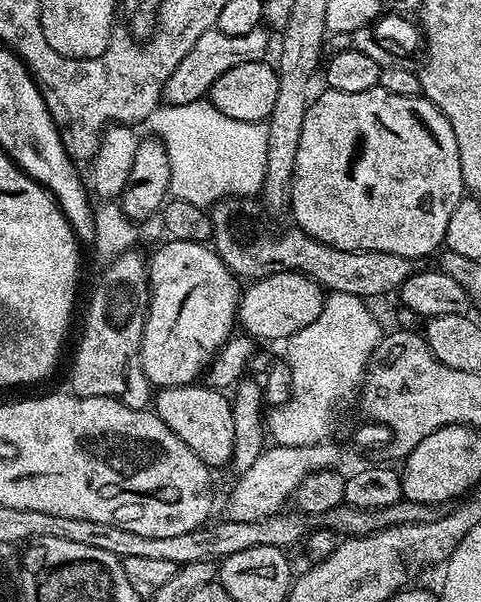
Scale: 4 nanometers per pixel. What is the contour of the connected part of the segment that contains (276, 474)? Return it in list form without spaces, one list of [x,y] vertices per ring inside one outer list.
[[[334,440],[317,442],[314,446],[279,446],[265,448],[255,464],[233,483],[233,491],[225,502],[224,517],[231,521],[259,521],[282,513],[285,501],[297,493],[299,484],[316,470],[337,470],[345,458],[345,450]]]

